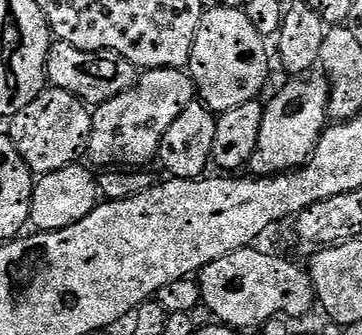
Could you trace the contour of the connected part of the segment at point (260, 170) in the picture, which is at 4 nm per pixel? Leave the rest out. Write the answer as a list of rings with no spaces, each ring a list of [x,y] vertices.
[[[316,69],[311,75],[287,81],[271,101],[265,104],[258,145],[247,166],[249,172],[257,178],[272,178],[305,165],[328,125],[328,75],[322,69]]]

